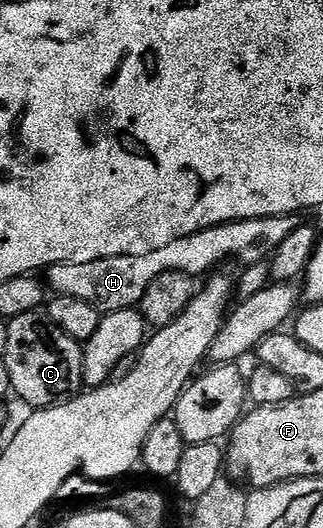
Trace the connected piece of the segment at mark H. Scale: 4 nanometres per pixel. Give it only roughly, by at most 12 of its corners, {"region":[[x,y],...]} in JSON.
{"region":[[293,215],[230,221],[147,255],[50,265],[54,294],[136,309],[159,275],[272,258]]}

